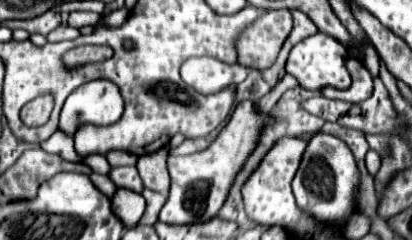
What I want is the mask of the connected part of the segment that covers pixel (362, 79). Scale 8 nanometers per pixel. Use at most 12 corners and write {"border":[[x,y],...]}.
{"border":[[346,64],[352,76],[348,90],[324,88],[332,100],[356,102],[372,94],[372,74],[364,64]]}

